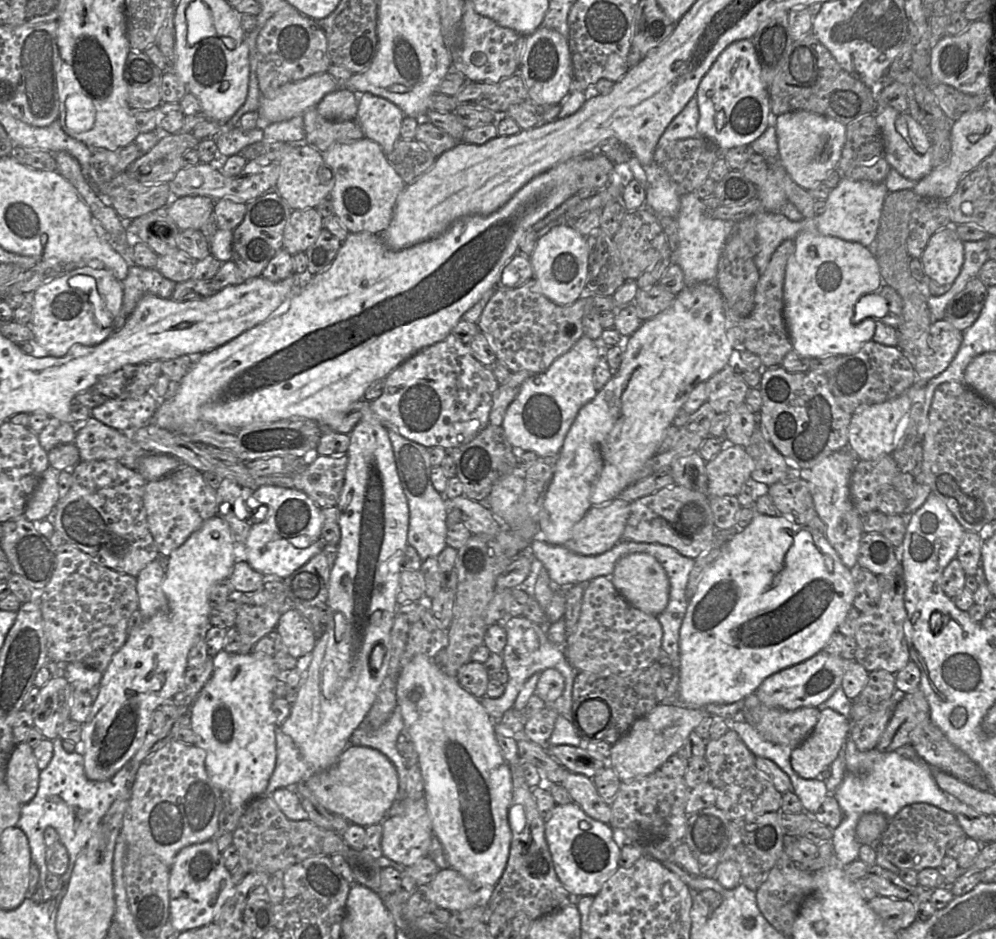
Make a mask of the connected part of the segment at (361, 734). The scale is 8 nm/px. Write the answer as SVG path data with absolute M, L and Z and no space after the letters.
M397 704L390 718L376 730L359 726L352 734L348 745L367 746L384 754L395 766L398 774L398 792L396 799L404 801L406 797L407 767L396 748L398 736L404 729L404 722Z

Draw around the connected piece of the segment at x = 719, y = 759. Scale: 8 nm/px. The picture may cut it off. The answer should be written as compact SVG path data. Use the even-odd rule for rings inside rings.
M729 729L716 740L707 740L705 757L710 770L710 782L716 793L715 806L730 821L781 810L782 794L757 769L756 756L734 730Z

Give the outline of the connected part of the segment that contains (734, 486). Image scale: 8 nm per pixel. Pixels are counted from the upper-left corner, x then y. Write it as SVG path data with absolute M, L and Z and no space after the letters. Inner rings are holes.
M729 447L706 462L708 494L710 496L737 496L753 472L753 459L745 448Z

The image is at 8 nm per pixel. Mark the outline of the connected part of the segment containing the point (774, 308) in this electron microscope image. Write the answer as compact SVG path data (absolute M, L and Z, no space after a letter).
M790 239L783 241L776 248L756 284L754 308L749 316L737 315L724 302L726 335L733 350L756 354L766 368L779 367L785 355L793 349L783 316L783 284L786 264L794 250L794 240Z

